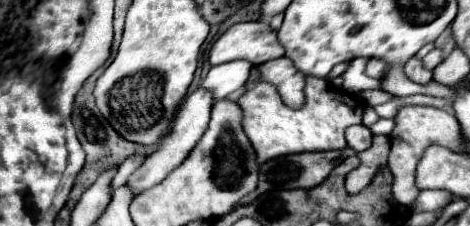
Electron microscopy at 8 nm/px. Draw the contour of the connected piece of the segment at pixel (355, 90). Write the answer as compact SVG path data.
M355 58L349 62L347 72L343 74L342 89L345 92L356 95L367 88L379 88L379 82L365 74L365 64L367 64L367 58Z

